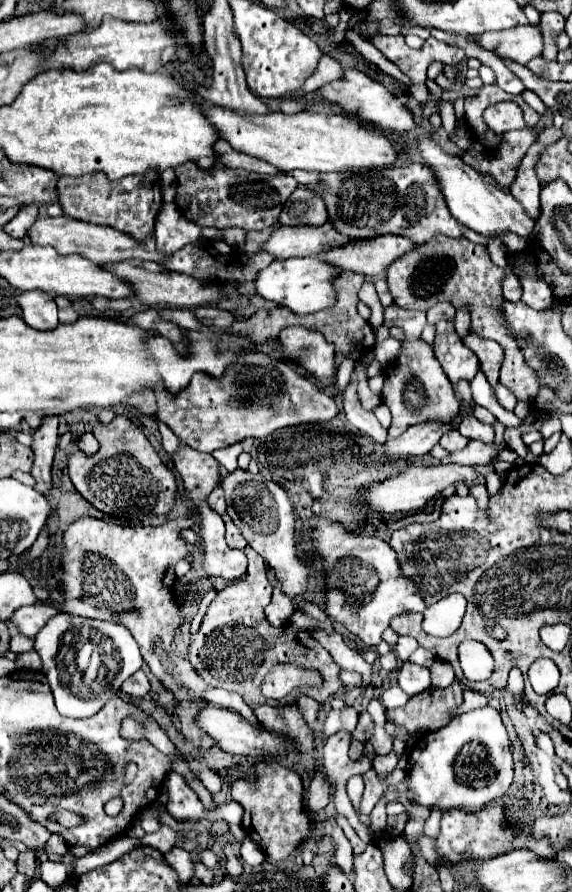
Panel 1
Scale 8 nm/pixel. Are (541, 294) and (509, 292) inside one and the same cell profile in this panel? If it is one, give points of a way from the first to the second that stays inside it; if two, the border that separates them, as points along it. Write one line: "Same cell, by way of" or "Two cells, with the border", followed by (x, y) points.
Two cells, with the border (519, 273), (518, 280), (521, 281), (522, 285), (521, 300)

